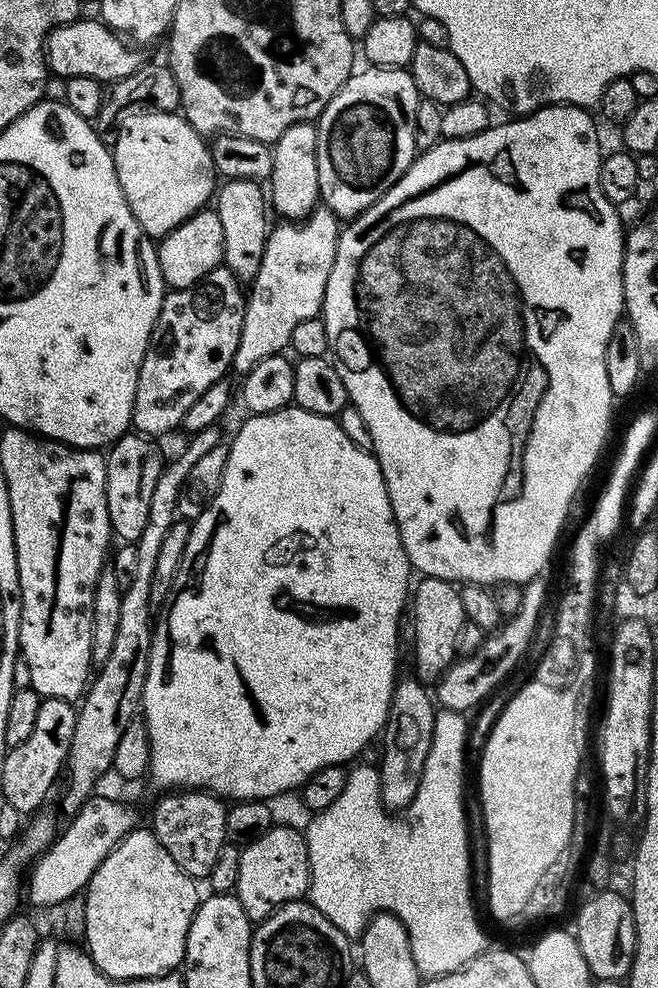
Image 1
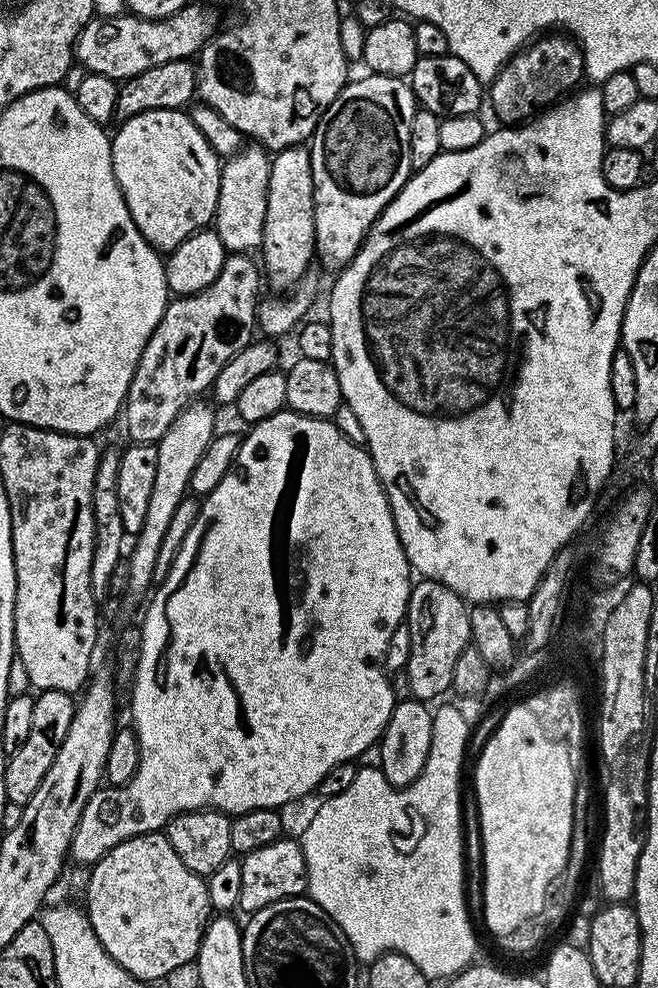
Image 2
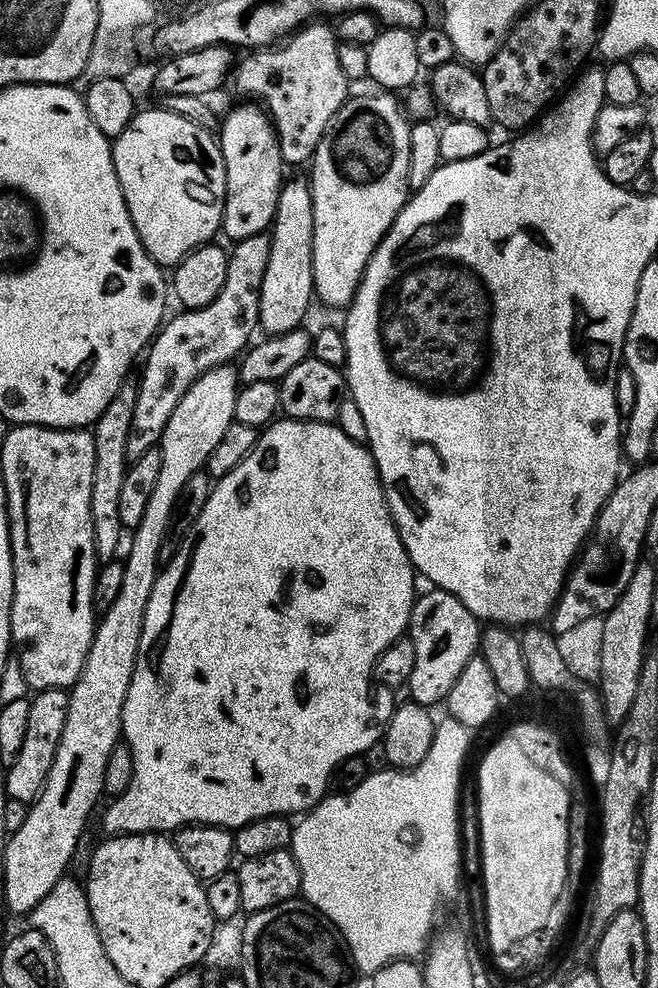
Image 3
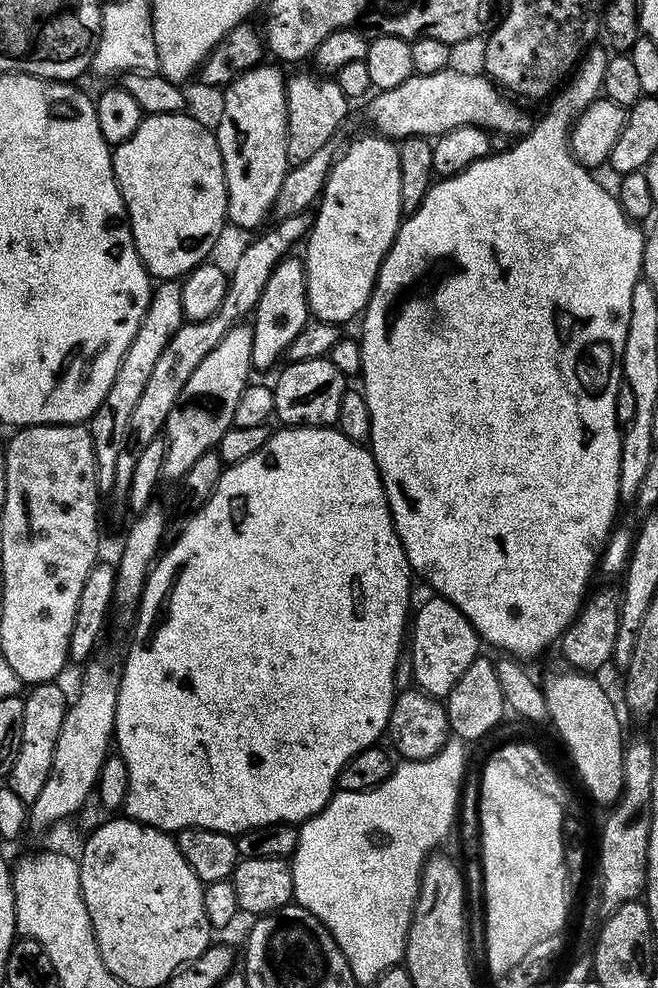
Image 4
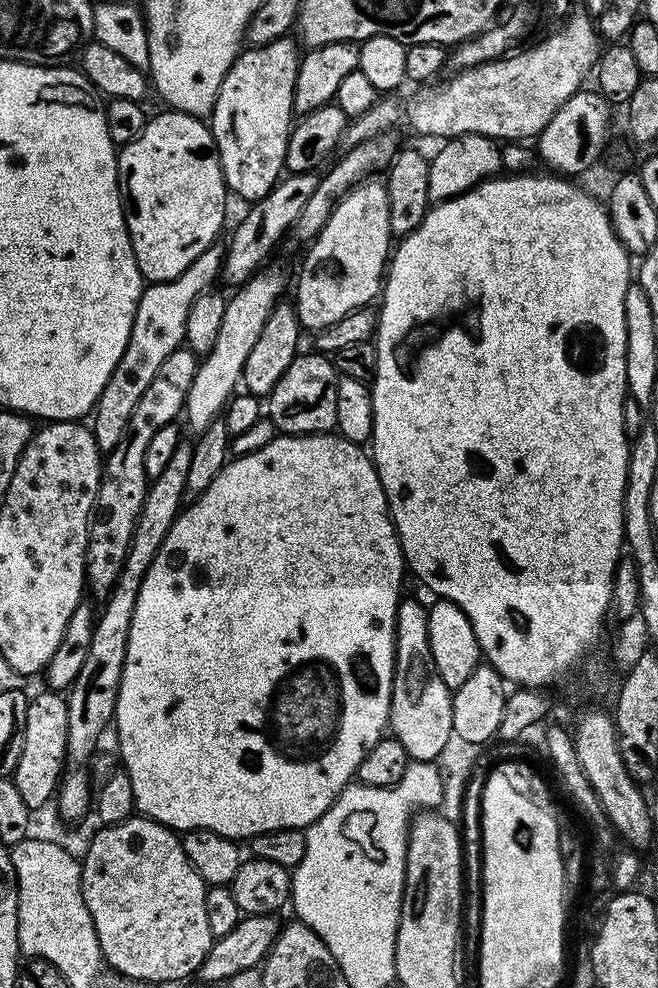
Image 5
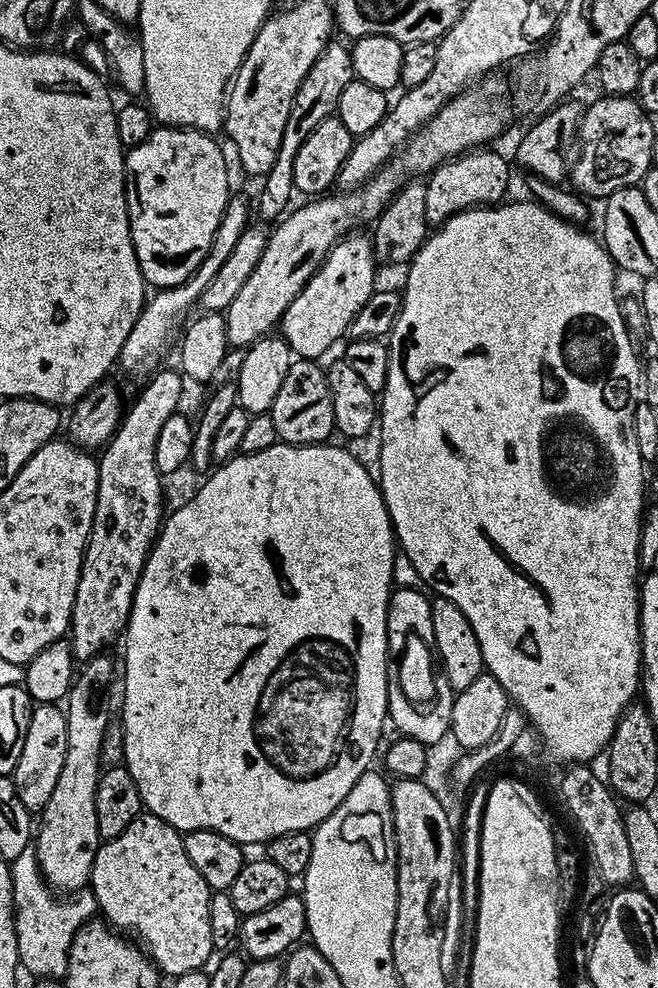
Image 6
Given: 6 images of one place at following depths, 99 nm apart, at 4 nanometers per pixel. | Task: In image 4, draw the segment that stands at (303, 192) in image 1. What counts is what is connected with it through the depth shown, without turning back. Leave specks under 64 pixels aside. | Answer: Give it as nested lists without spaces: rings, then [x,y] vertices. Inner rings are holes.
[[[289,254],[274,266],[274,274],[270,274],[266,286],[262,286],[262,298],[258,298],[256,303],[254,319],[251,321],[253,369],[275,369],[287,353],[290,342],[298,338],[302,326],[306,326],[309,319],[304,261],[299,255]]]

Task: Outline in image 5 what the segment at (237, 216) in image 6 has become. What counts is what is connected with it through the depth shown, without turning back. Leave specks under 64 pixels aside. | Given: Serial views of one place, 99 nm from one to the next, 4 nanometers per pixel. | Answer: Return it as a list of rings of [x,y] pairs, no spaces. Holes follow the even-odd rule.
[[[223,243],[211,244],[176,280],[158,280],[149,283],[140,293],[136,303],[134,322],[130,326],[130,338],[126,342],[126,350],[122,350],[122,358],[118,358],[118,366],[110,374],[106,386],[94,401],[96,417],[90,421],[92,437],[100,447],[101,453],[107,454],[119,446],[128,432],[128,420],[132,416],[134,406],[138,406],[138,398],[146,394],[150,382],[154,382],[154,374],[185,343],[186,318],[190,318],[190,306],[194,306],[201,294],[209,291],[212,284],[222,276],[224,266]]]

